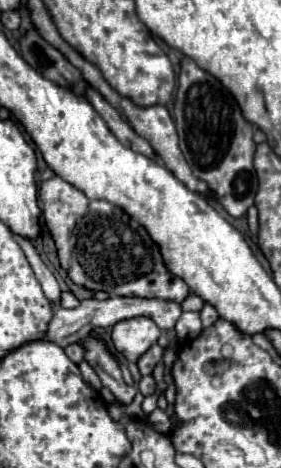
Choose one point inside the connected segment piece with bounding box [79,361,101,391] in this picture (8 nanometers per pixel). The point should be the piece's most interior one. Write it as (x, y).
(89, 375)

